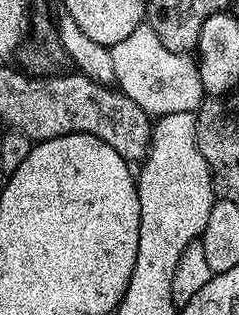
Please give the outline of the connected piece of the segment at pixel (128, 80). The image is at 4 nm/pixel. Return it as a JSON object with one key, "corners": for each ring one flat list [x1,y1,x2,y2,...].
{"corners":[[137,26,133,33,121,37,120,44,110,47,113,73,123,82,126,94,156,120,177,117,180,113,197,115,208,99,201,89,201,77,196,64,186,55,174,55,151,35,150,30]]}

